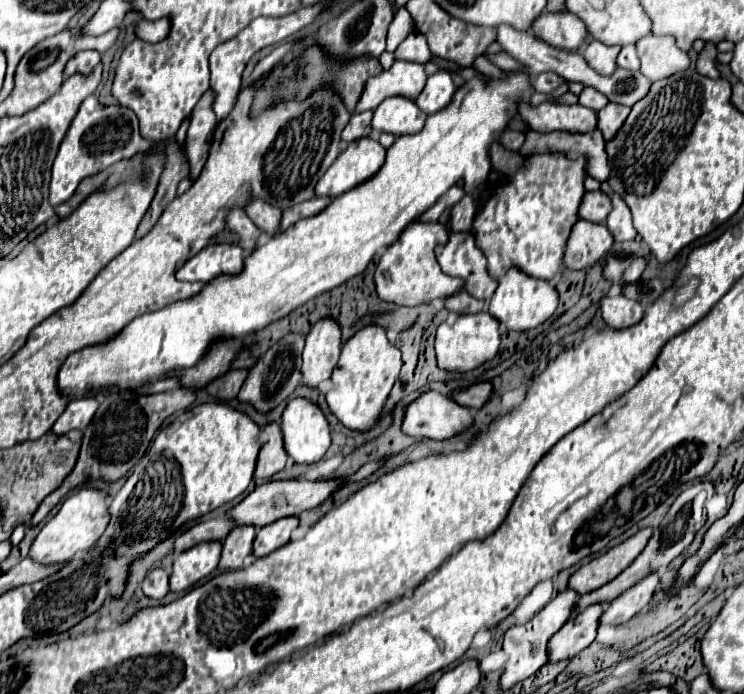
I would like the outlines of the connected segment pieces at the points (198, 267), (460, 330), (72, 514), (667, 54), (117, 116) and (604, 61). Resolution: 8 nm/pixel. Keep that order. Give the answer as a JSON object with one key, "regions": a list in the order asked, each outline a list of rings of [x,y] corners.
{"regions":[[[[211,244],[195,258],[187,260],[177,278],[183,282],[209,282],[217,274],[237,274],[243,268],[243,250],[239,244]]],[[[477,312],[477,314],[461,314],[453,326],[447,322],[437,328],[435,338],[435,352],[439,368],[445,370],[473,370],[485,360],[491,360],[499,350],[499,320],[491,316],[489,312]]],[[[85,486],[77,494],[71,494],[61,504],[61,510],[43,526],[39,536],[35,538],[31,546],[31,556],[41,564],[53,564],[53,562],[67,562],[77,552],[89,550],[97,538],[105,532],[111,514],[109,514],[109,492],[99,490],[95,486]]],[[[647,36],[637,44],[637,56],[641,60],[641,72],[649,80],[667,78],[679,70],[685,70],[691,60],[689,54],[675,46],[675,38],[671,36]]],[[[95,96],[85,98],[59,146],[59,152],[51,168],[51,184],[49,184],[51,206],[55,208],[67,202],[83,178],[93,176],[123,158],[131,158],[133,154],[143,152],[149,146],[153,146],[153,142],[139,136],[139,122],[137,122],[135,112],[119,104],[103,106],[95,100]]],[[[591,42],[583,50],[583,58],[591,68],[599,70],[599,74],[611,74],[611,70],[617,70],[615,58],[619,50],[621,50],[619,46],[603,46],[601,42]]]]}

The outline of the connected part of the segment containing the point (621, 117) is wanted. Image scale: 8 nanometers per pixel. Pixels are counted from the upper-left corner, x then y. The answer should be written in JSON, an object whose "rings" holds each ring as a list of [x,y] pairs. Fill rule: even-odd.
{"rings":[[[609,102],[603,110],[597,112],[597,128],[603,132],[605,140],[611,140],[615,136],[615,132],[625,122],[629,110],[629,106],[615,106],[615,102]]]}

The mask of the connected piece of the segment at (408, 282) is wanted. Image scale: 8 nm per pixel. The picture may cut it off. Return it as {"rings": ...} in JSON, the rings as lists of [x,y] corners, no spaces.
{"rings":[[[411,222],[407,230],[403,230],[399,240],[385,250],[377,264],[375,284],[379,298],[399,306],[417,306],[431,298],[445,298],[455,294],[463,286],[463,282],[459,278],[443,274],[435,256],[435,246],[441,240],[447,240],[449,232],[449,226],[441,222]]]}

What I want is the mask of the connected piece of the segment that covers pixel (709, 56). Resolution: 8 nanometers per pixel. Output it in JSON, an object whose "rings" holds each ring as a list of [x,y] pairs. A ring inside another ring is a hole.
{"rings":[[[705,42],[703,50],[697,56],[697,72],[703,76],[709,76],[711,79],[718,79],[720,77],[719,70],[716,68],[716,55],[718,51],[716,45],[712,42]]]}

